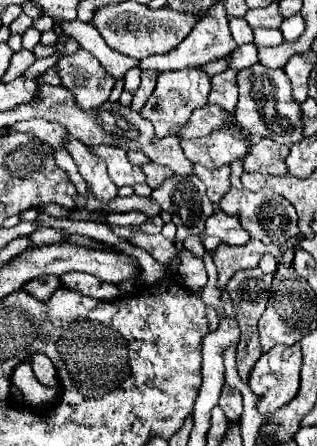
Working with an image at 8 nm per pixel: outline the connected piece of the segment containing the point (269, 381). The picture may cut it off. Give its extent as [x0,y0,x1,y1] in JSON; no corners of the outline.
[249,346,301,416]

